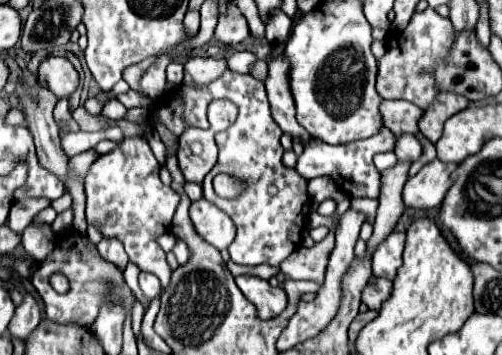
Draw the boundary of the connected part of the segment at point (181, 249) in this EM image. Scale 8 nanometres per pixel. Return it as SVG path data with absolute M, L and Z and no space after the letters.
M178 239L178 243L176 243L176 247L172 249L172 253L176 255L176 259L178 259L180 265L186 265L188 259L190 259L190 249L188 249L188 245L186 245L184 241L180 241L180 239Z

